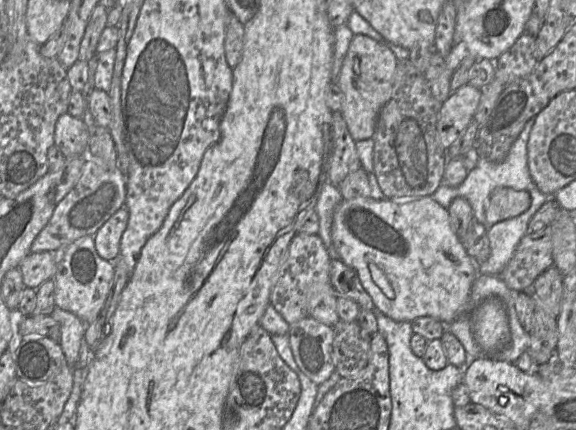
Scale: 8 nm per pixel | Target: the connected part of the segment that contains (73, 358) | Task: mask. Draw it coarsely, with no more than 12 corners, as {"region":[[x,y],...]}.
{"region":[[56,307],[59,344],[68,365],[78,366],[86,324]]}

